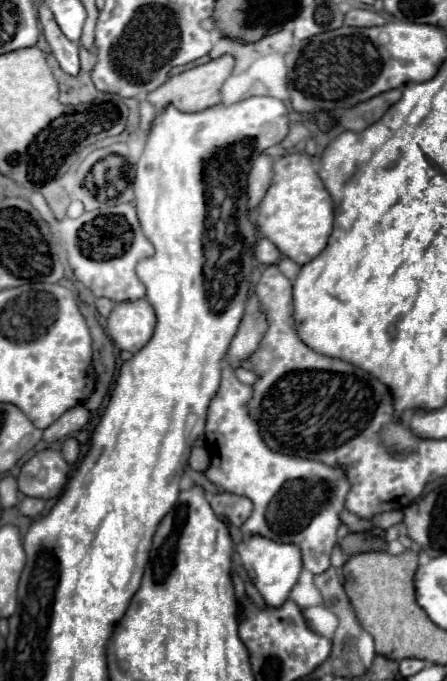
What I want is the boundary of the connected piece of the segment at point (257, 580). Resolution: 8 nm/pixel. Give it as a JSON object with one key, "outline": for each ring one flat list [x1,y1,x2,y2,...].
{"outline":[[252,535,252,537,246,537,236,547,236,551,238,551,240,561,246,567,252,583,256,585,256,589,264,597,266,605,280,607,288,599,290,589,296,585,296,581,300,577,300,571,302,571,300,547,296,543,278,543,278,541,272,541,264,535]]}

